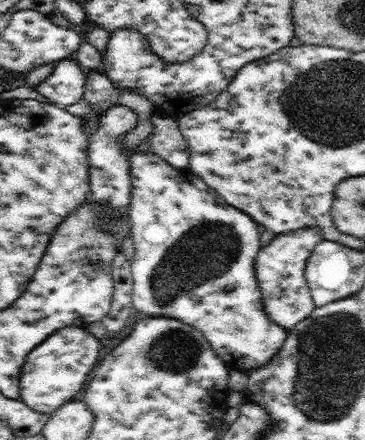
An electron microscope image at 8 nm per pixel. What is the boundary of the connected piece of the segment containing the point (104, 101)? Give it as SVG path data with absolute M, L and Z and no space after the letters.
M101 69L91 70L87 71L83 98L93 104L99 118L107 108L119 104L119 89Z

